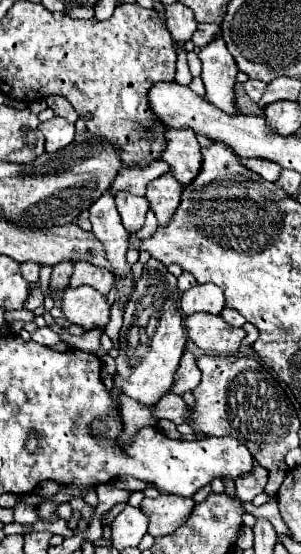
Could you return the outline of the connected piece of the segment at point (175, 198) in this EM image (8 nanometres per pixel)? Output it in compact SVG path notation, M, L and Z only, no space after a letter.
M169 172L149 182L145 198L149 200L149 206L155 212L159 226L167 226L171 222L175 210L179 208L181 192L183 192L181 184L177 184L173 174Z

